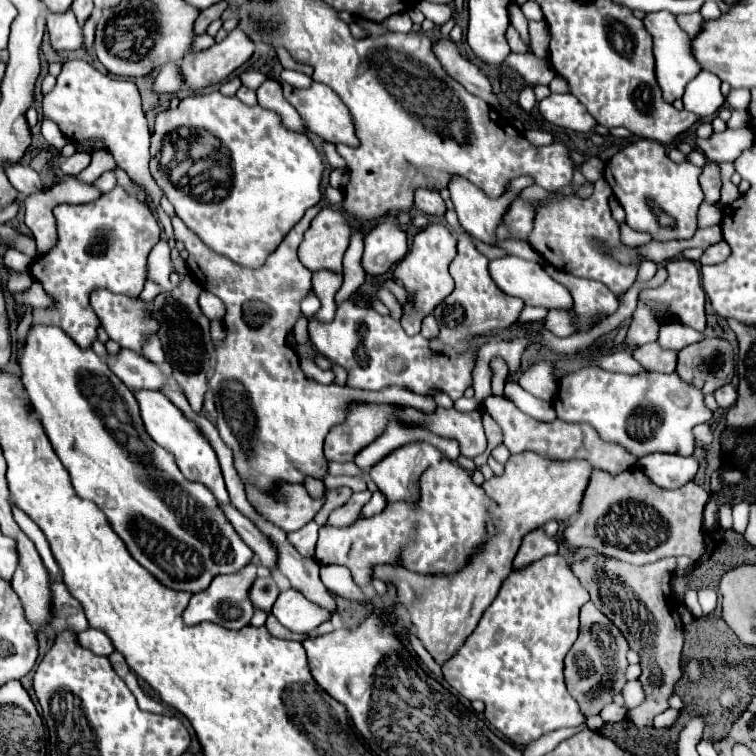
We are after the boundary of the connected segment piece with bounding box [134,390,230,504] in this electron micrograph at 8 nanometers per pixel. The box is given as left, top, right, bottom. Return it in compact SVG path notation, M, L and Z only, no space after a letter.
M136 390L134 398L136 398L138 406L140 406L140 416L142 416L144 428L148 430L150 438L156 444L160 444L162 448L166 448L166 450L170 450L174 454L180 472L188 480L208 486L208 490L212 490L212 494L216 494L218 502L230 504L230 498L228 498L228 492L226 492L226 486L224 486L224 478L222 478L216 454L214 454L212 446L208 444L208 440L196 430L196 426L190 420L186 420L182 416L182 412L158 390L154 390L154 392L152 390Z

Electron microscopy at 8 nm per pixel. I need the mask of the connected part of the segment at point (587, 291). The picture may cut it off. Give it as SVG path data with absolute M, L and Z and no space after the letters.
M547 264L544 269L556 282L564 284L572 298L574 298L574 310L580 316L580 322L592 322L592 318L600 312L614 314L618 308L618 298L602 283L592 280L579 279L564 270L558 270Z

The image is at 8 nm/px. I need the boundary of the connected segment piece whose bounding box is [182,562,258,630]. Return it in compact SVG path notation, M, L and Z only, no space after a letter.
M248 564L244 570L236 572L236 574L222 574L222 576L216 576L210 586L198 594L194 594L190 598L190 604L188 608L184 610L184 622L194 626L198 622L216 622L218 626L224 626L228 630L240 630L244 626L250 624L250 618L252 618L252 612L254 612L254 606L248 598L248 588L252 586L254 578L256 578L256 568L258 564Z

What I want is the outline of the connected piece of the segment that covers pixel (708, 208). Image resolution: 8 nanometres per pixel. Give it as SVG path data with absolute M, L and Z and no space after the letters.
M702 202L700 210L698 210L698 228L720 224L720 220L722 220L722 212L720 212L718 204L706 204L706 202Z

